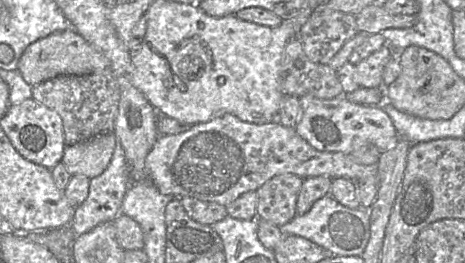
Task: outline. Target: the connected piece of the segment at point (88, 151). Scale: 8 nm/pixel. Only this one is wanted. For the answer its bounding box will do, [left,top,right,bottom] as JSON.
[62,132,116,179]

